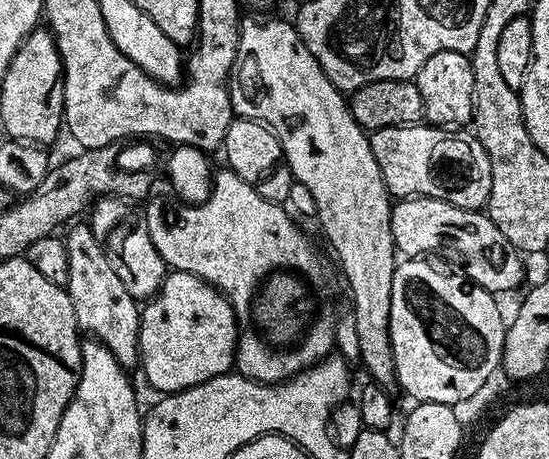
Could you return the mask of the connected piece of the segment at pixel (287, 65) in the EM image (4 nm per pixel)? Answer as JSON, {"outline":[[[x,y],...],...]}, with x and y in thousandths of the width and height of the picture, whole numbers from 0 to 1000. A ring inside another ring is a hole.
{"outline":[[[492,37],[448,39],[439,44],[434,61],[434,126],[426,133],[423,170],[415,181],[419,233],[435,259],[470,259],[494,277],[514,318],[519,362],[528,366],[541,397],[561,403],[576,438],[577,484],[587,484],[587,503],[623,580],[623,599],[638,632],[638,660],[645,667],[641,693],[656,747],[658,797],[667,797],[679,832],[690,839],[716,837],[721,819],[710,741],[710,675],[721,540],[710,497],[714,427],[692,386],[692,359],[685,359],[685,342],[678,342],[668,288],[645,261],[632,209],[612,185],[605,185],[605,176],[597,176],[583,133],[568,124],[534,48],[485,41]],[[463,163],[470,170],[470,209],[464,216]]]}

